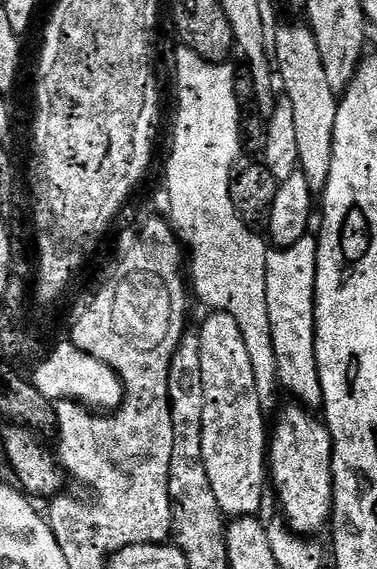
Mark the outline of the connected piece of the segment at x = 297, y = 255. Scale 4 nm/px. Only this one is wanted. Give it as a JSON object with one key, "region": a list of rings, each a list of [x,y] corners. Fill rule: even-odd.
{"region":[[[315,235],[303,236],[294,246],[289,248],[273,247],[266,258],[266,310],[270,310],[270,322],[272,323],[272,333],[274,334],[274,358],[278,358],[278,378],[280,388],[292,395],[293,401],[299,402],[309,410],[320,410],[324,407],[324,395],[322,394],[322,382],[318,374],[318,362],[316,361],[316,259],[318,258],[318,240]]]}

